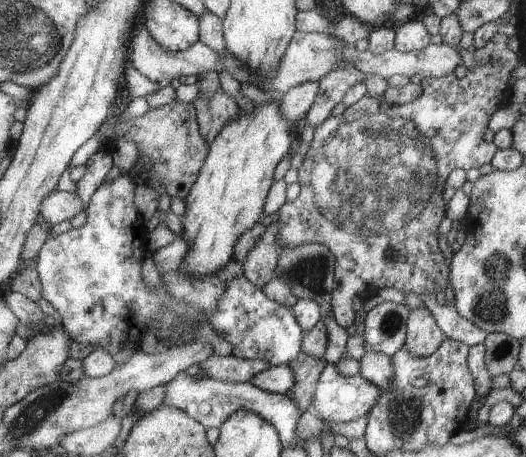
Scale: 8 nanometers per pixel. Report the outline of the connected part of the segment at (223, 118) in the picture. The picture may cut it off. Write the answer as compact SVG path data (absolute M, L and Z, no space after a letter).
M221 86L217 87L211 99L197 96L193 104L197 109L202 135L208 144L215 141L219 131L223 131L223 127L227 127L227 123L231 123L233 119L237 119L241 115L235 99L231 99Z

